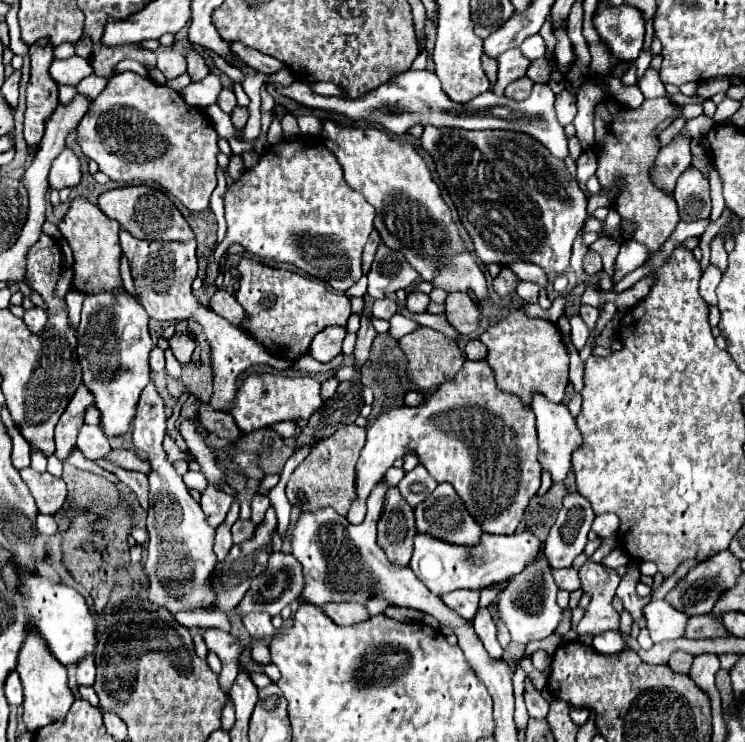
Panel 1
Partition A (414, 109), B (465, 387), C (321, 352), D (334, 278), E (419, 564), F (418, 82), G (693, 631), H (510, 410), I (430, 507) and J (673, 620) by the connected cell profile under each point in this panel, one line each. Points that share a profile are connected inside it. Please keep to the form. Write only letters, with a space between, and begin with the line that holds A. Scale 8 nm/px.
A F
B H
C
D
E
G
I
J

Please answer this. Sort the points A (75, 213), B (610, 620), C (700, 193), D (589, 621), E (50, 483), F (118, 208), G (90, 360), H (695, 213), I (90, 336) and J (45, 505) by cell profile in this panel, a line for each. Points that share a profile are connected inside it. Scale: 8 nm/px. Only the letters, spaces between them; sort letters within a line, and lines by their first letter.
A
B D
C H
E J
F
G I

